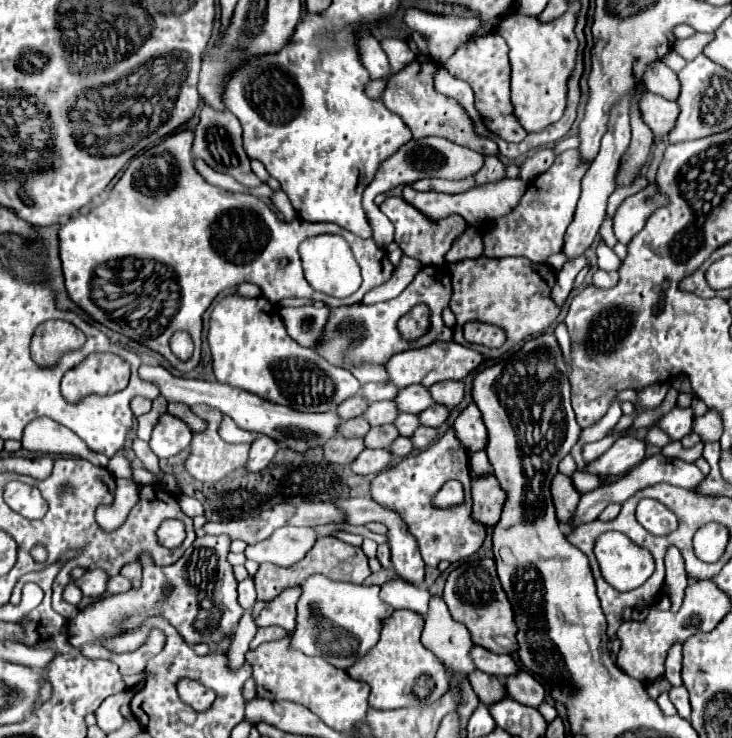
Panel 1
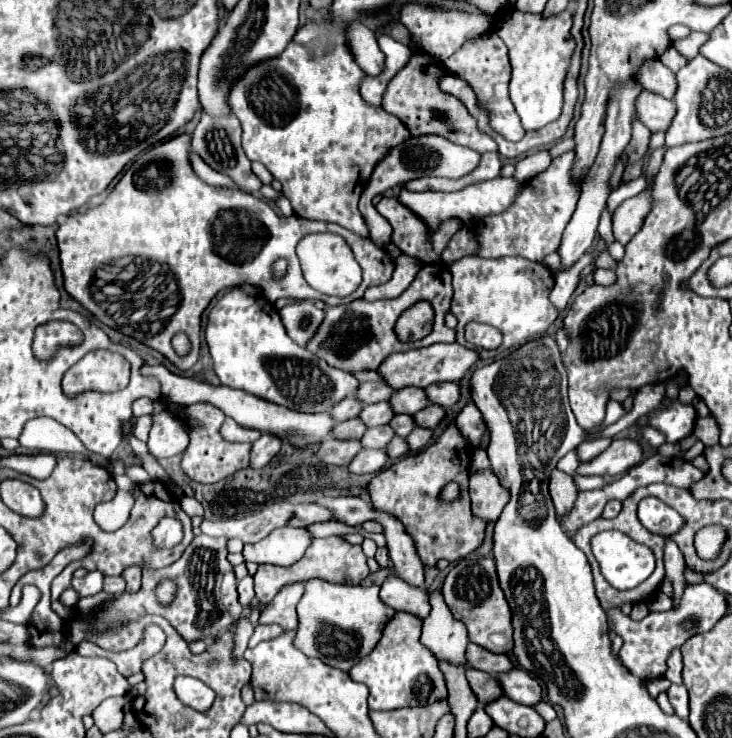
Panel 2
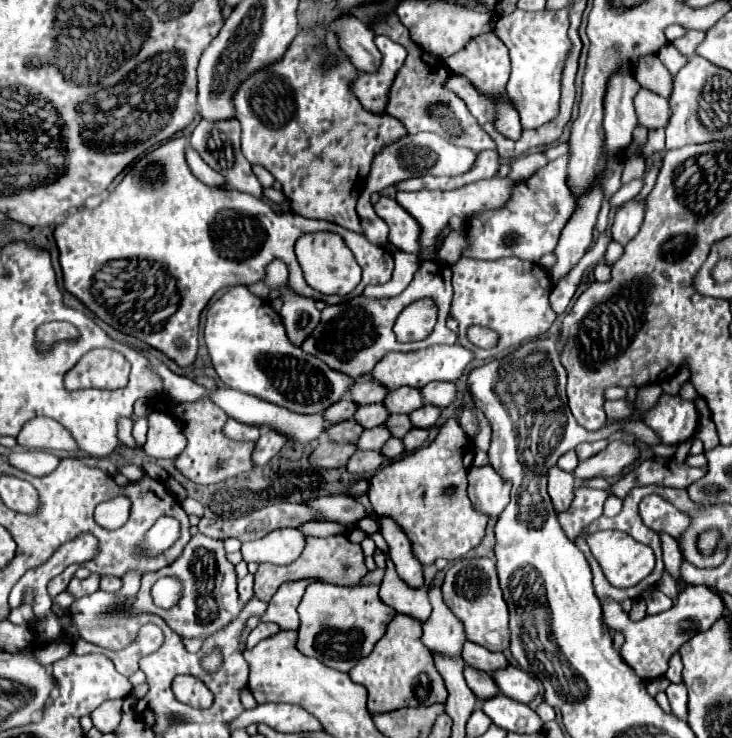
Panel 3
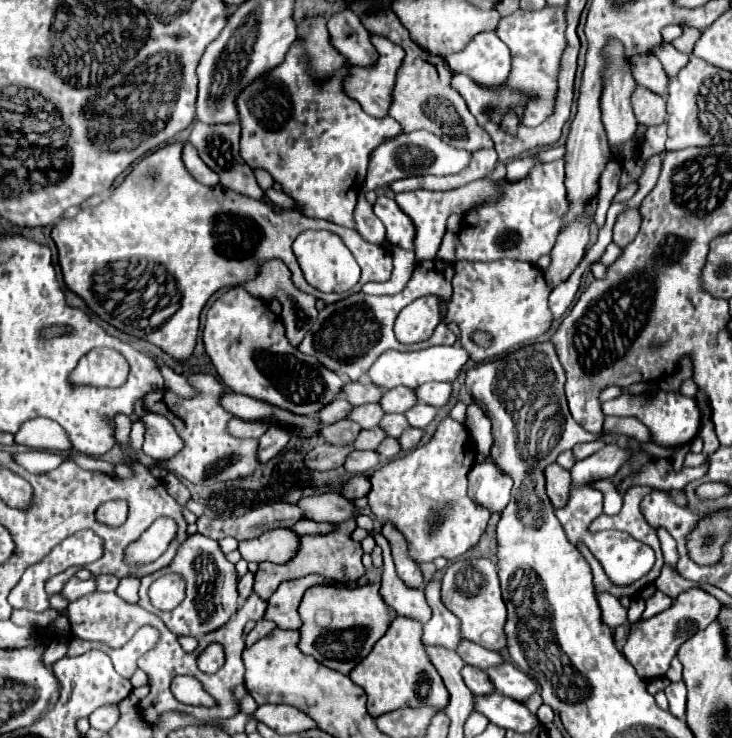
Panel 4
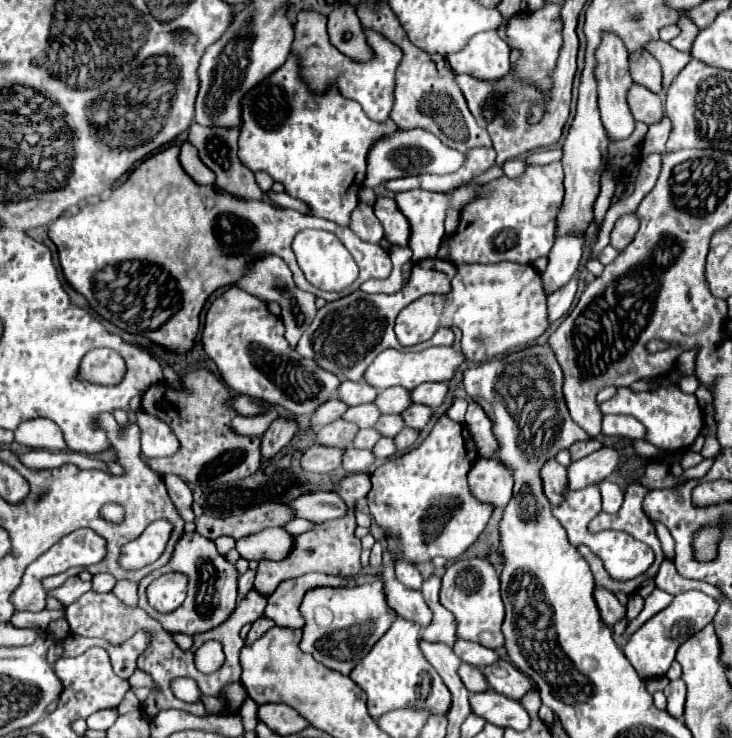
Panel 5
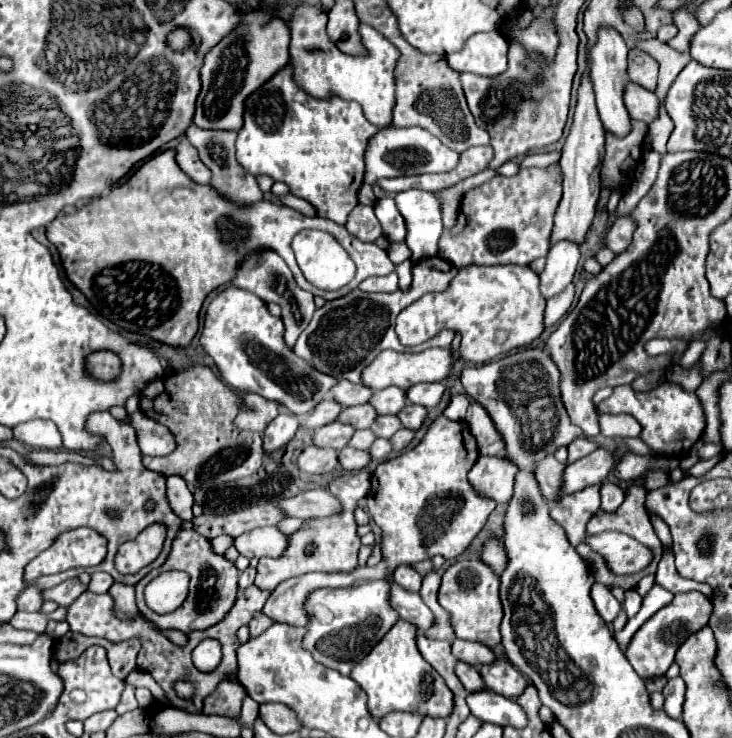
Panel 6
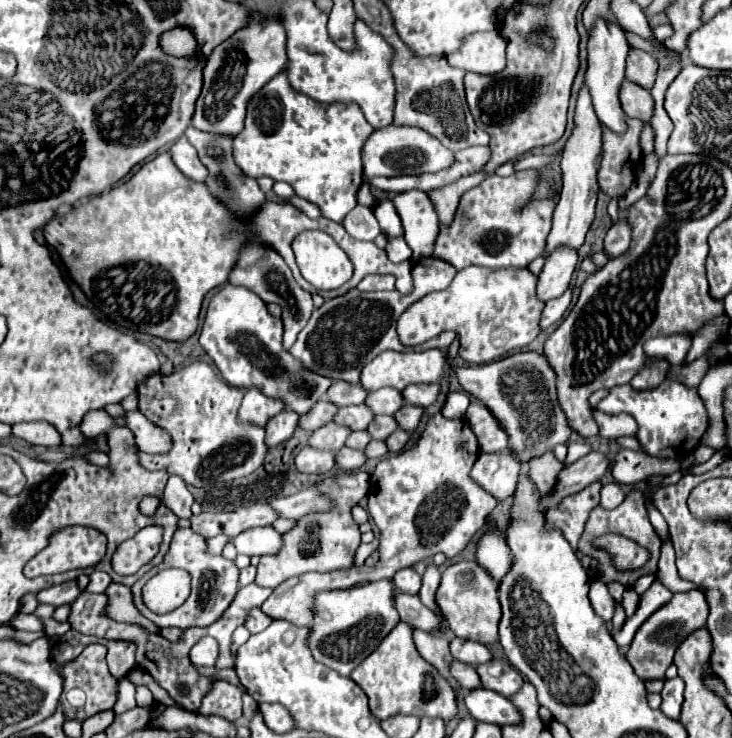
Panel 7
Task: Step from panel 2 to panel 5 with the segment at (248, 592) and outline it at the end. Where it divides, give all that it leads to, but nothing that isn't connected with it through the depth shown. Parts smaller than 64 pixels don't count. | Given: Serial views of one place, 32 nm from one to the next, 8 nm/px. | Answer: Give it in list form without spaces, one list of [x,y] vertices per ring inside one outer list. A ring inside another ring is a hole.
[[[246,570],[242,576],[240,576],[240,582],[238,582],[238,592],[240,592],[240,596],[244,596],[250,588],[252,588],[252,584],[254,584],[254,570]]]

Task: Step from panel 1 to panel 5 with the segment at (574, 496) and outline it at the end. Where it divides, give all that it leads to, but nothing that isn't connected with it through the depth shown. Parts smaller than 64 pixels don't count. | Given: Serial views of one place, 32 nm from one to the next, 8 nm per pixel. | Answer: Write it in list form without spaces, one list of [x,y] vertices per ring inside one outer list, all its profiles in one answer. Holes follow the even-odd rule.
[[[554,458],[540,468],[540,478],[544,482],[544,494],[552,504],[560,504],[566,492],[566,468]]]

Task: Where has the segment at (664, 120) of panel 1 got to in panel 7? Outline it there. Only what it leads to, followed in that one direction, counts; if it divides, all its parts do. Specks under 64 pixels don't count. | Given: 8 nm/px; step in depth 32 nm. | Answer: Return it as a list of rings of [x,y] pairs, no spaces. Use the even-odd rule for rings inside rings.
[[[624,80],[624,84],[620,86],[620,104],[622,104],[626,116],[638,118],[642,122],[650,120],[652,108],[654,108],[654,100],[652,100],[650,92],[628,80]]]

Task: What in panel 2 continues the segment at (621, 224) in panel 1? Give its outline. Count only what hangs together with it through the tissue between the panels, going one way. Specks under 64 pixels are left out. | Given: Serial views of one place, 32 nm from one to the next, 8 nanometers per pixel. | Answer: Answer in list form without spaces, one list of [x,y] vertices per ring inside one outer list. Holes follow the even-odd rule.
[[[642,192],[616,208],[612,216],[612,232],[616,242],[626,246],[632,240],[632,236],[642,228],[648,208],[650,208],[650,192]]]

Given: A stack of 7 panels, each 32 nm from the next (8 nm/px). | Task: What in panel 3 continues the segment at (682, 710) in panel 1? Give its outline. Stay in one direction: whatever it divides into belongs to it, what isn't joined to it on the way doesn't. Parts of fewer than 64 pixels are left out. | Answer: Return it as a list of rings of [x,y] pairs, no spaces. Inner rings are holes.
[[[670,684],[666,688],[666,696],[670,700],[670,708],[672,714],[678,716],[680,720],[686,720],[686,686],[680,684]]]

